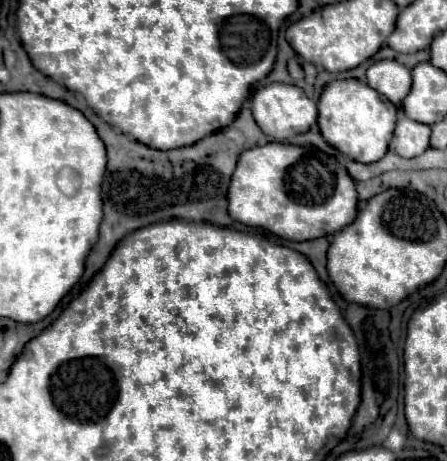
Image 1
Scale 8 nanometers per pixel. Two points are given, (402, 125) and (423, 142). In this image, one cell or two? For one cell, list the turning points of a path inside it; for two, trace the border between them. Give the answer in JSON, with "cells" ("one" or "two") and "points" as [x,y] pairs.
{"cells":"one","points":[[411,127]]}

